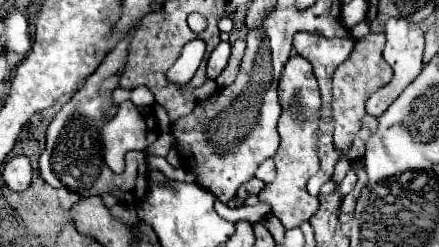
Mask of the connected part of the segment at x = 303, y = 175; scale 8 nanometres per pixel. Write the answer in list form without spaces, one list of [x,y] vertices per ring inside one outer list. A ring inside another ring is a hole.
[[[298,54],[290,56],[284,68],[284,76],[280,76],[280,102],[282,102],[282,116],[278,120],[278,132],[282,142],[274,156],[276,180],[264,186],[264,190],[260,192],[260,202],[272,206],[272,214],[284,224],[284,228],[296,228],[300,222],[310,220],[310,216],[318,210],[320,204],[320,200],[316,196],[310,196],[306,190],[308,178],[314,176],[320,168],[316,156],[320,92],[312,64]]]

